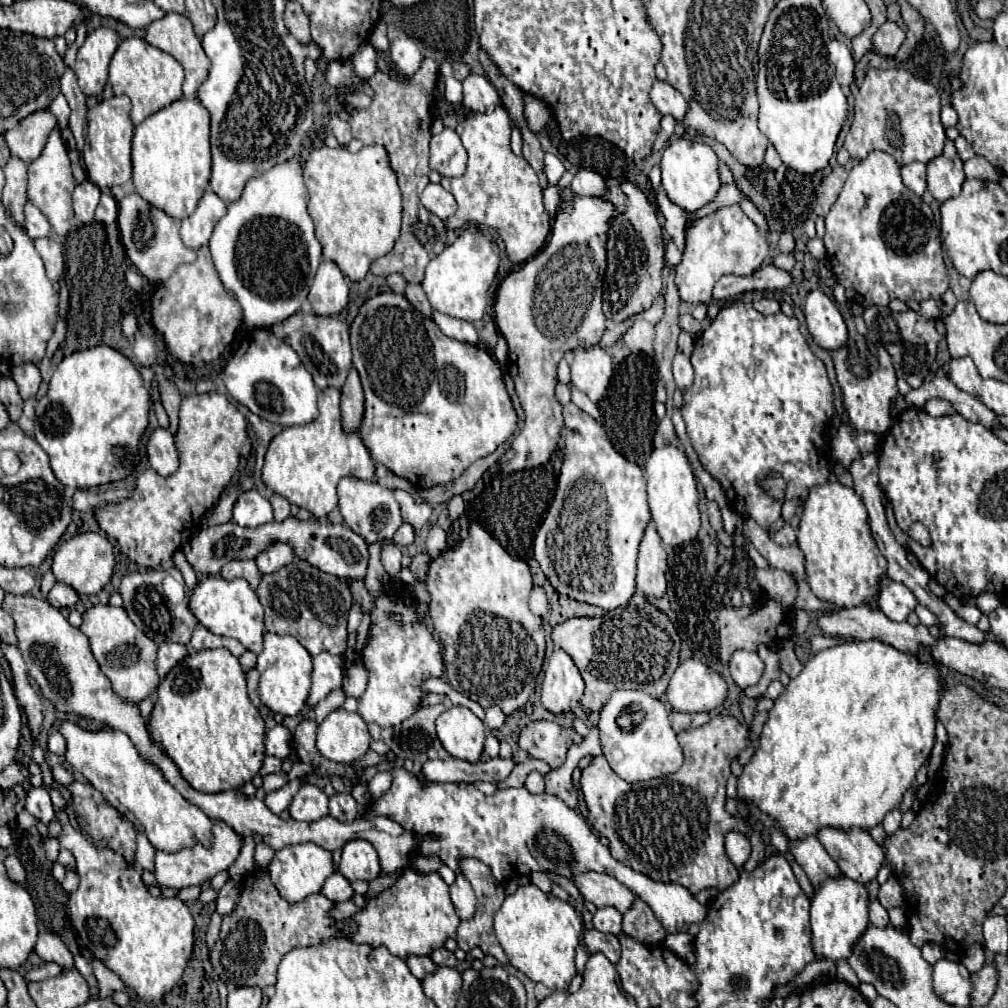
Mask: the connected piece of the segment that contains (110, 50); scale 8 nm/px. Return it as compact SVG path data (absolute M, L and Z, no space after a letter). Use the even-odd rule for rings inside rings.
M97 27L95 31L91 31L85 37L85 43L77 51L77 63L75 63L75 75L77 75L79 87L85 95L101 95L103 93L103 87L107 83L107 69L109 69L109 63L111 63L111 57L115 53L117 45L119 45L119 37L109 27Z

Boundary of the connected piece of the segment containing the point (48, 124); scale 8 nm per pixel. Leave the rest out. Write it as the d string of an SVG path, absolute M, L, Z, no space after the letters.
M49 109L35 111L33 115L21 119L21 123L5 133L5 141L9 145L11 155L31 163L41 155L45 147L45 139L57 127L57 117Z

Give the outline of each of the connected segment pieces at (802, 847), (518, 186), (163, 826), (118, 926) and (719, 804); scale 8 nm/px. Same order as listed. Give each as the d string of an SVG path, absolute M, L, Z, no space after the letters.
M807 835L805 839L795 839L795 841L789 839L789 853L803 867L803 871L807 873L809 881L815 887L823 879L835 877L835 875L841 873L839 867L837 867L837 863L827 855L827 851L823 849L823 845L813 835Z
M497 105L493 113L469 115L457 125L457 135L467 151L467 171L455 179L443 179L441 185L453 193L457 211L447 219L449 229L459 229L467 221L495 227L505 243L511 263L521 265L535 257L549 231L551 219L543 209L543 193L535 171L523 157L515 157L509 147L511 121L503 105Z
M67 719L59 723L59 731L67 741L67 763L95 789L99 789L105 799L151 841L155 849L173 853L183 847L191 847L197 841L203 845L211 843L211 819L197 805L183 799L183 795L161 775L157 765L139 755L137 747L123 731L111 727L105 727L103 731L87 731Z
M1 643L1 649L5 653L5 659L11 665L15 697L27 715L27 727L33 737L31 759L41 769L45 789L49 791L53 801L55 819L61 825L61 833L57 837L59 845L63 849L69 849L77 859L77 871L79 871L81 883L79 883L79 889L69 897L71 921L81 941L101 963L105 963L113 973L117 973L123 979L123 983L129 989L133 989L143 1001L155 1003L165 993L169 993L183 977L185 965L193 951L193 915L189 907L177 897L175 899L153 897L147 885L143 883L139 869L129 867L129 863L125 863L125 859L111 849L95 849L79 831L71 827L69 817L65 813L67 803L59 793L59 789L55 787L51 769L45 763L45 751L37 741L43 725L41 697L29 683L27 667L19 649L9 647L5 643Z
M717 715L707 725L697 727L693 731L681 731L679 743L685 755L685 763L679 771L665 775L661 779L651 779L645 783L627 783L623 781L605 761L603 755L595 757L589 767L581 773L581 793L585 797L589 819L599 835L605 835L609 839L611 855L619 859L621 863L629 865L631 869L645 873L653 881L665 881L665 883L679 883L691 893L697 893L701 889L715 887L723 891L725 887L731 887L737 881L737 875L741 871L729 861L723 849L723 835L727 831L741 831L751 841L751 857L743 865L745 871L753 871L757 863L763 863L765 859L765 843L761 839L761 833L755 831L747 821L733 817L725 809L725 783L731 775L731 763L737 759L737 755L749 745L749 731L745 725L741 725L731 715Z

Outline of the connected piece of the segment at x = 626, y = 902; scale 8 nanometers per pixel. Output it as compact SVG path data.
M585 873L573 879L573 883L579 887L581 895L595 903L595 907L617 907L617 911L627 913L633 905L633 901L637 899L633 895L633 891L629 891L629 887L625 887L623 883L617 883L617 879L609 877L609 875L599 875L599 873Z

